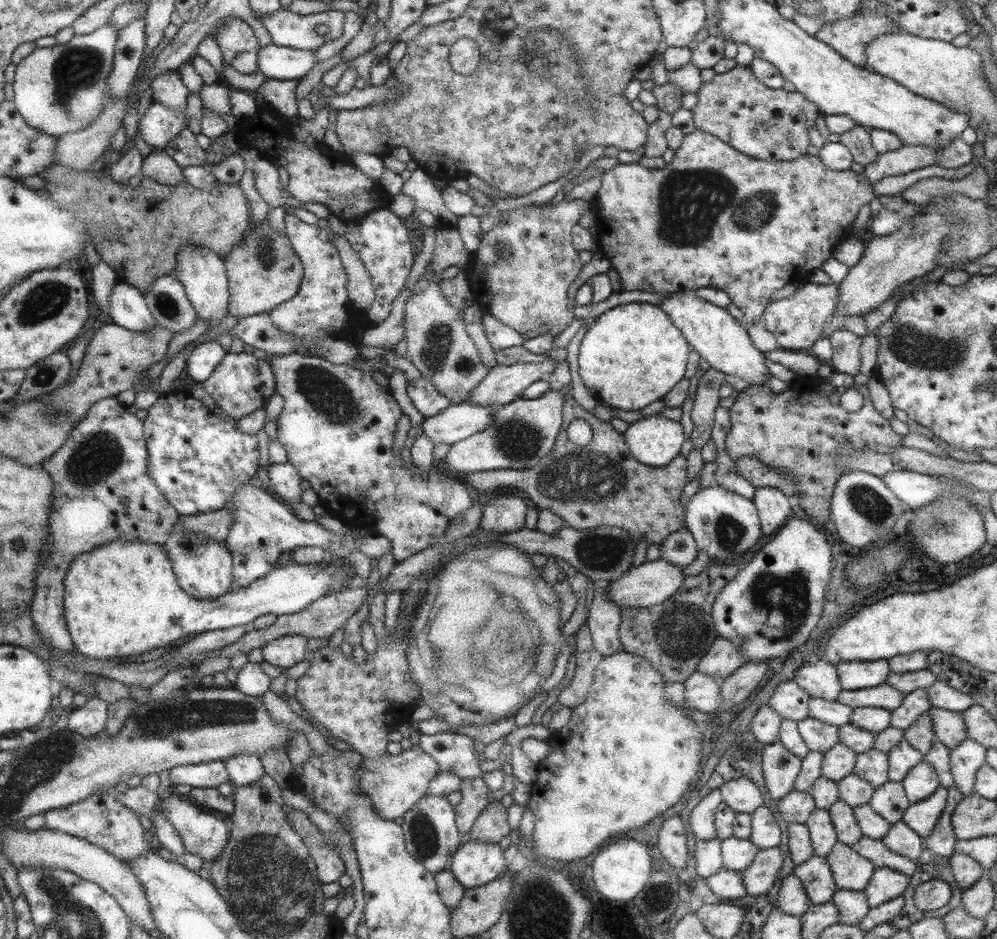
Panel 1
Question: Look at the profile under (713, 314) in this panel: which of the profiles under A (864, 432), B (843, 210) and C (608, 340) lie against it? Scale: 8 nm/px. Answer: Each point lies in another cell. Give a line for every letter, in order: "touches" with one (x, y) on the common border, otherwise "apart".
A: touches (758, 384)
B: touches (751, 340)
C: touches (675, 326)

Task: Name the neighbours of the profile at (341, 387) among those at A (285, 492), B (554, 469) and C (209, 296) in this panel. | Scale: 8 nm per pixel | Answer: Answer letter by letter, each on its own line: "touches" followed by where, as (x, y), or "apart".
A: touches (296, 469)
B: touches (469, 485)
C: apart

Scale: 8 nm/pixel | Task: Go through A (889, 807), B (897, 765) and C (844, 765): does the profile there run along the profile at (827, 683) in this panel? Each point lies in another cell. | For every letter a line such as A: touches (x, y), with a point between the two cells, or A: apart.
A: apart
B: apart
C: apart

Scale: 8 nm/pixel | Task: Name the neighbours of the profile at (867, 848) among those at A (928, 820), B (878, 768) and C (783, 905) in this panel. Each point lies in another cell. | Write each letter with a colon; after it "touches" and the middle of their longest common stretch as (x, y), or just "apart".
A: apart
B: apart
C: apart

